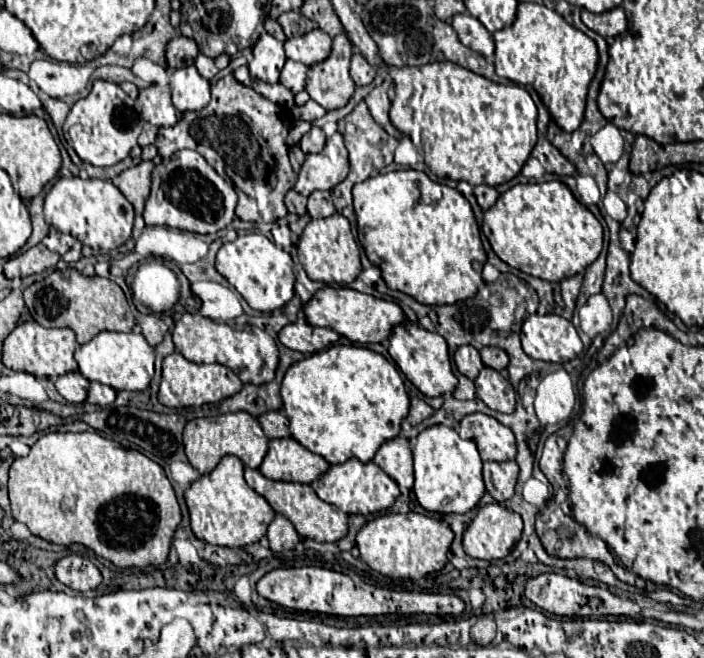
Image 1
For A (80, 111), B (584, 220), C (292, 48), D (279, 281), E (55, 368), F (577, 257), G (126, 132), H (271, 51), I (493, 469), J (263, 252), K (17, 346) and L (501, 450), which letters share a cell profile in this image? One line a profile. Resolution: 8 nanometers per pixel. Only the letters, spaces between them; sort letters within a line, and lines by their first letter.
A G
B F
C
D J
E K
H
I
L

